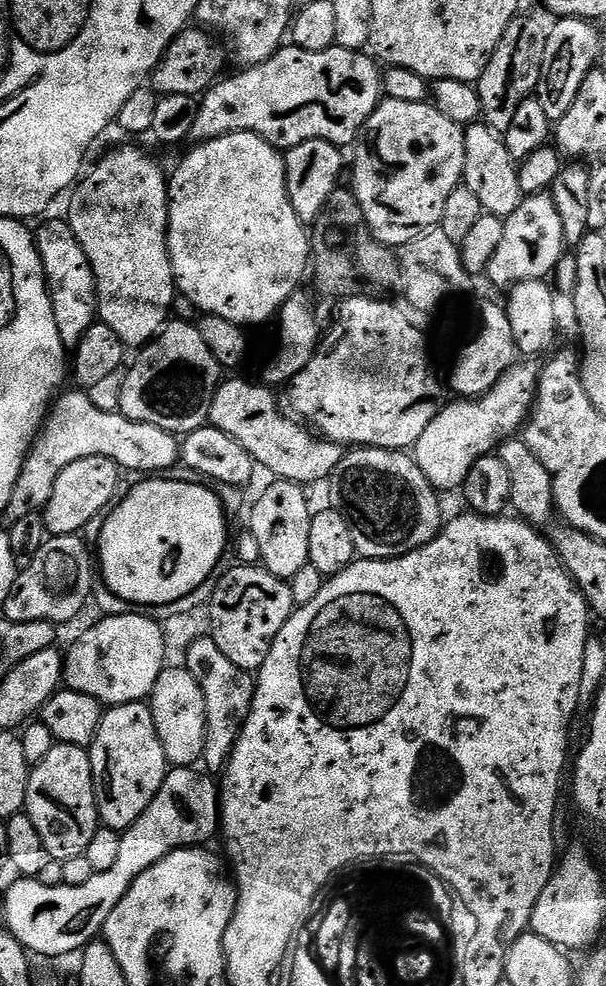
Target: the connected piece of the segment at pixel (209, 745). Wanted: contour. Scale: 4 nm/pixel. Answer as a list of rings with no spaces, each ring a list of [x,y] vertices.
[[[211,635],[198,638],[198,642],[190,646],[186,667],[190,674],[194,674],[194,682],[202,686],[202,698],[206,698],[206,738],[208,741],[204,747],[202,764],[209,773],[220,774],[228,767],[228,759],[232,757],[240,732],[252,713],[256,681],[249,673],[234,666],[234,662],[230,662],[230,658],[222,654],[222,650],[218,650]]]

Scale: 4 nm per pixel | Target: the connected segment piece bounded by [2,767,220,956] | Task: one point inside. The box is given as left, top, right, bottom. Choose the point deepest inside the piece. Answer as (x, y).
(51, 920)

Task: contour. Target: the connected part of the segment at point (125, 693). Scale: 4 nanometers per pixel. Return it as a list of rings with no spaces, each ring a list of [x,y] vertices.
[[[136,615],[136,616],[105,616],[99,620],[94,626],[94,630],[86,630],[86,634],[75,637],[71,641],[72,649],[66,652],[64,656],[64,678],[63,683],[69,689],[78,694],[90,694],[90,698],[99,700],[105,706],[115,706],[118,704],[135,704],[144,702],[149,699],[154,690],[154,682],[158,682],[158,674],[162,674],[165,670],[164,663],[164,630],[163,627],[151,615]]]

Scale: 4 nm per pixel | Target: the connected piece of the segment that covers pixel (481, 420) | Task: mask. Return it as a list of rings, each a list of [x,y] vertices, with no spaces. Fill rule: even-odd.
[[[531,363],[513,364],[512,369],[502,374],[499,382],[484,396],[456,398],[453,404],[445,403],[430,426],[422,430],[422,438],[418,438],[414,445],[414,459],[433,488],[441,493],[451,488],[463,489],[470,470],[477,462],[523,429],[536,402],[538,387],[537,369],[528,364]]]

